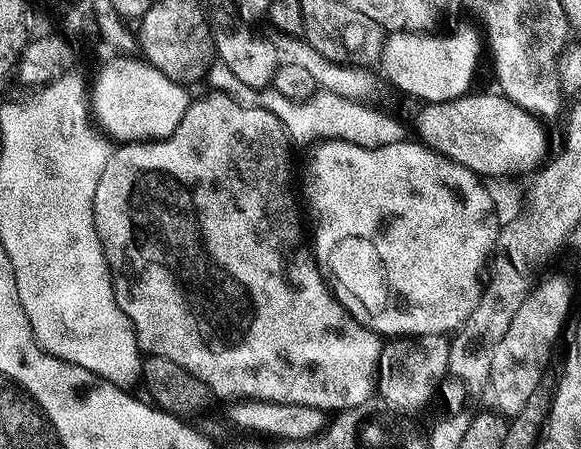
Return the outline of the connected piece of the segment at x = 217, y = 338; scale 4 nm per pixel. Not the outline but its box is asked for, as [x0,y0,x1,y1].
[94,93,382,413]

